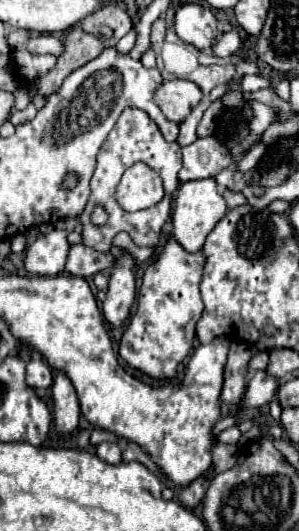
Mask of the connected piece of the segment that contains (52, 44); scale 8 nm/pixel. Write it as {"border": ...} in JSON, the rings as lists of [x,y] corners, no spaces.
{"border":[[[39,35],[39,37],[33,37],[27,41],[27,51],[59,55],[59,53],[63,53],[63,41],[55,35]]]}

